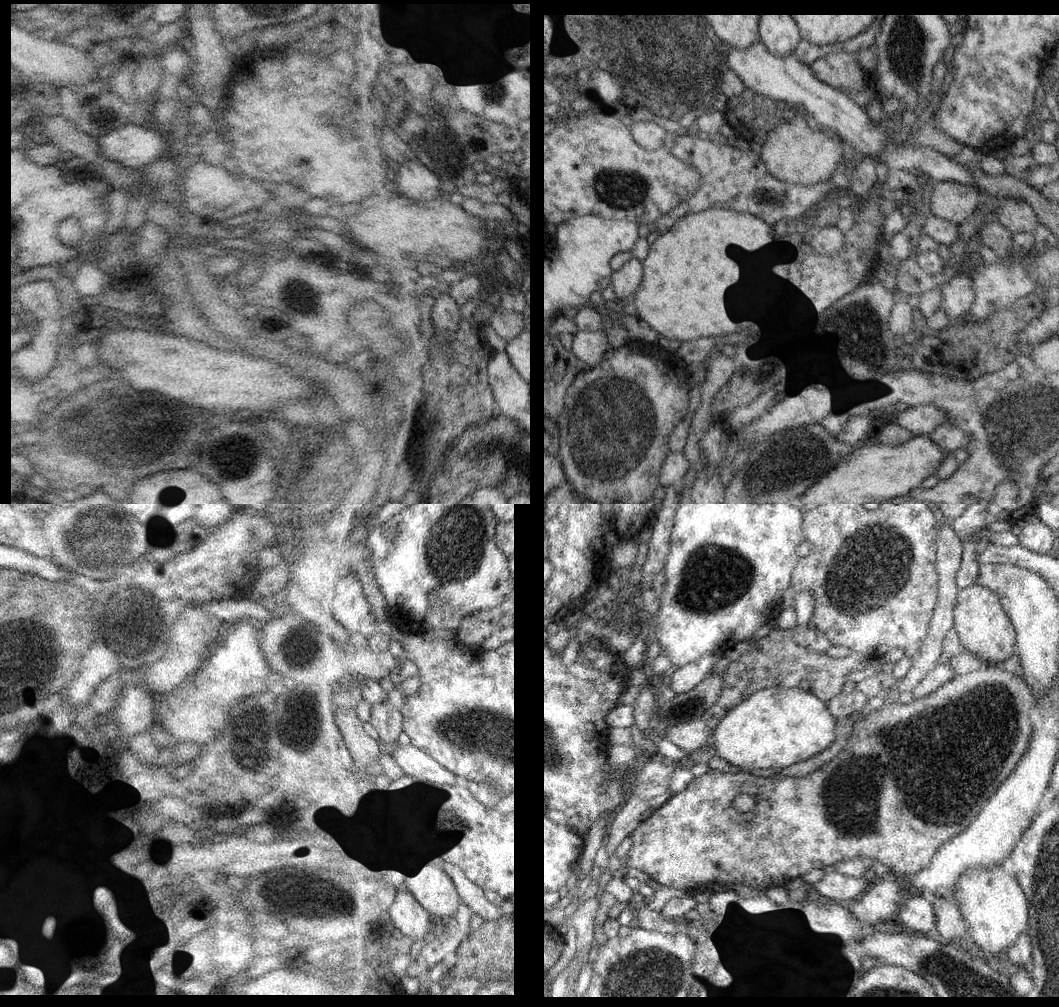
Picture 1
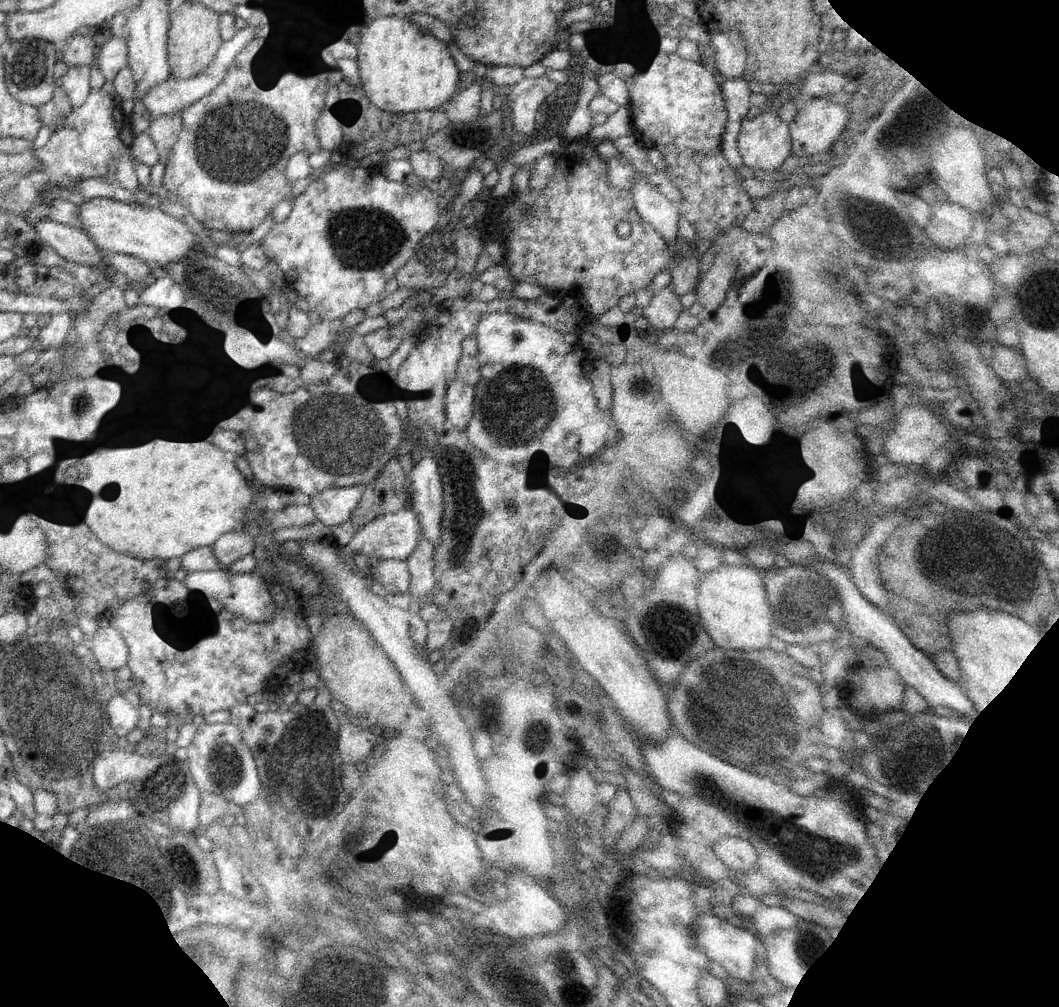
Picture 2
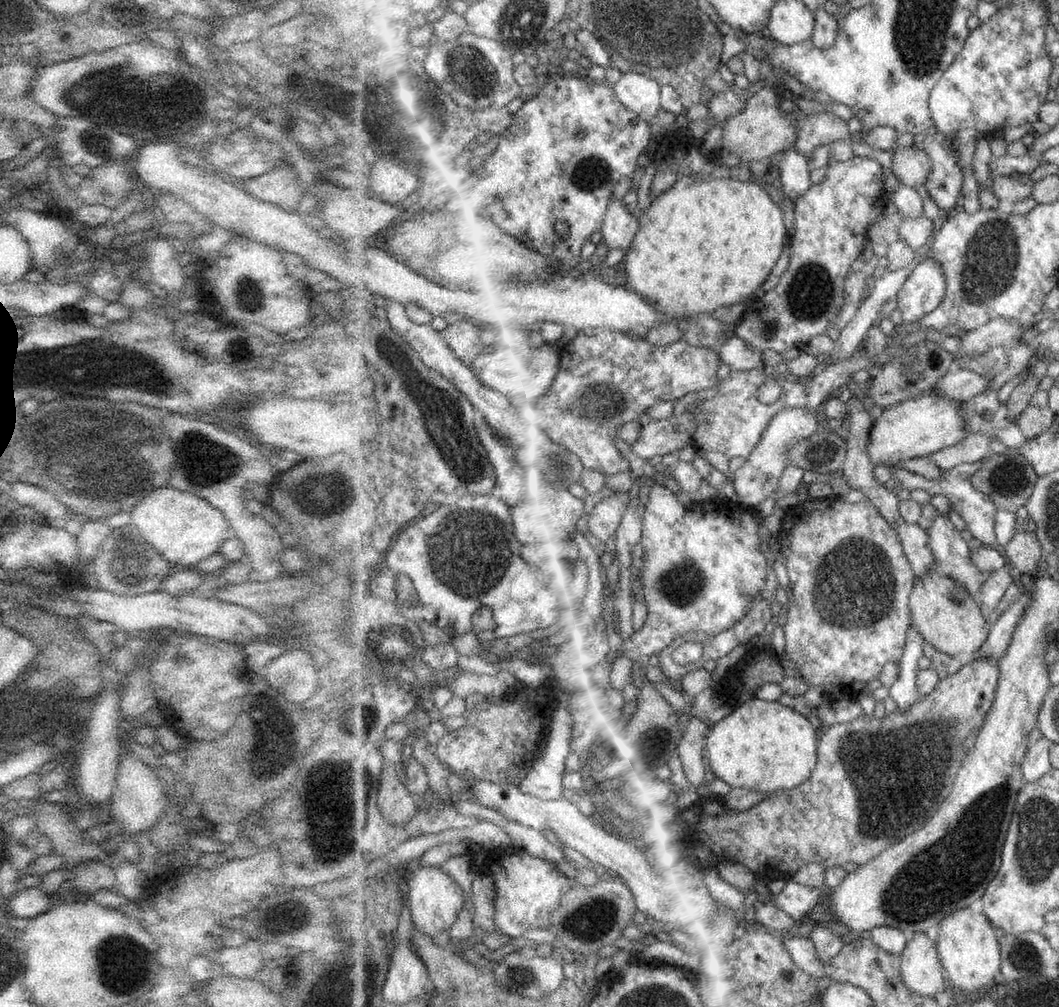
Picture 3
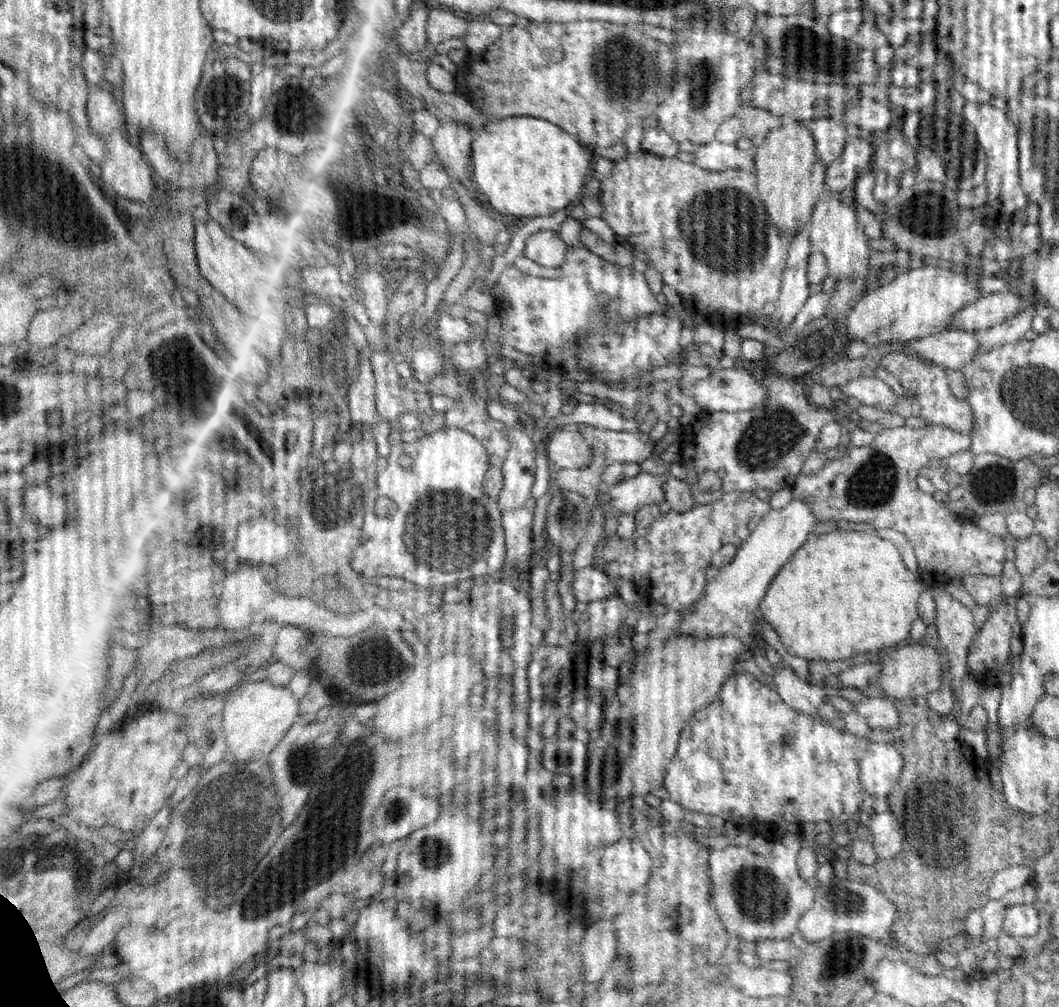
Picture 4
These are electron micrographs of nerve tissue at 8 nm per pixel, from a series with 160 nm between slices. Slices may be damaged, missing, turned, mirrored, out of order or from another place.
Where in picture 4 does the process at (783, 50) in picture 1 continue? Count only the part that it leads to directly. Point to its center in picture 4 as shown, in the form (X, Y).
(1052, 715)

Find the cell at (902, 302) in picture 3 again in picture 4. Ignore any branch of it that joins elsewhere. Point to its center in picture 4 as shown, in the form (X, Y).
(930, 383)

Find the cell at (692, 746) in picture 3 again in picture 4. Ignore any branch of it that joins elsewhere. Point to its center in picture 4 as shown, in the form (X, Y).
(452, 143)

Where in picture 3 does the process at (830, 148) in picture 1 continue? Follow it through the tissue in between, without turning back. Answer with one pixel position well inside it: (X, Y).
(763, 130)

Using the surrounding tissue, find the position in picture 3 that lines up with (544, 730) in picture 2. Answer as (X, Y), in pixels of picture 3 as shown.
(253, 313)

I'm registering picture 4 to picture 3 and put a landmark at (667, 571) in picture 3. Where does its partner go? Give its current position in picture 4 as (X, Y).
(590, 368)

